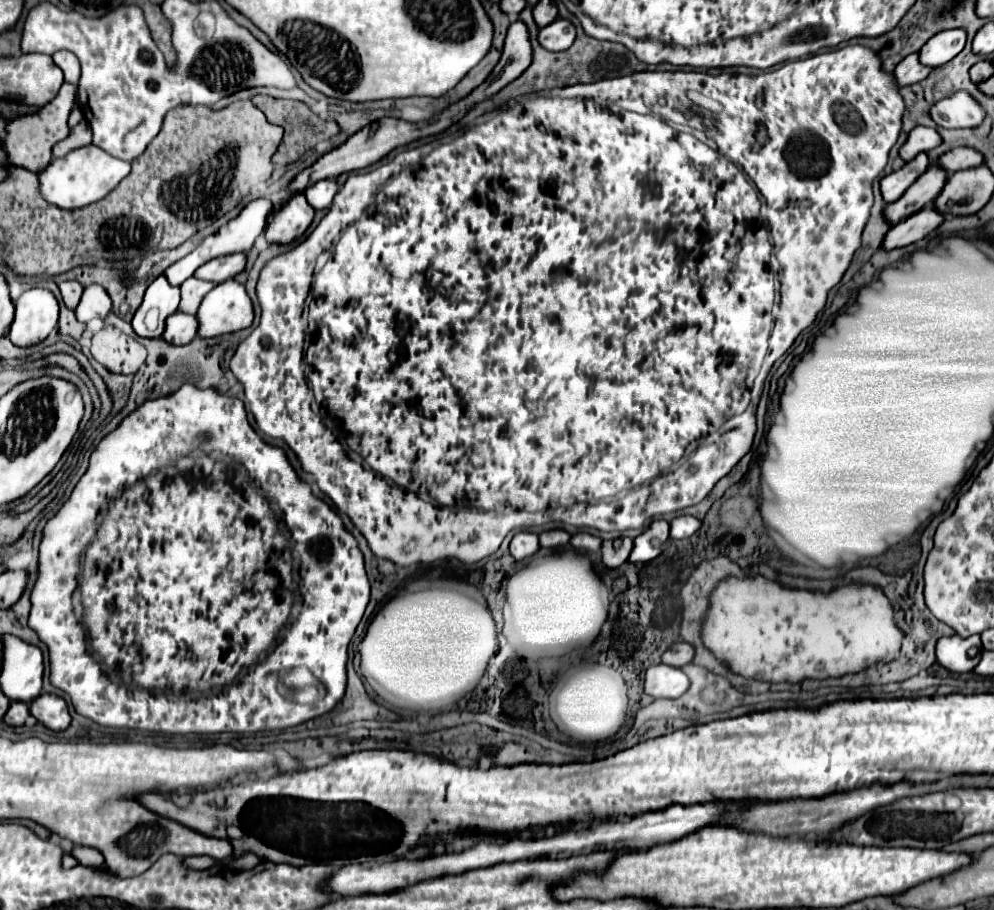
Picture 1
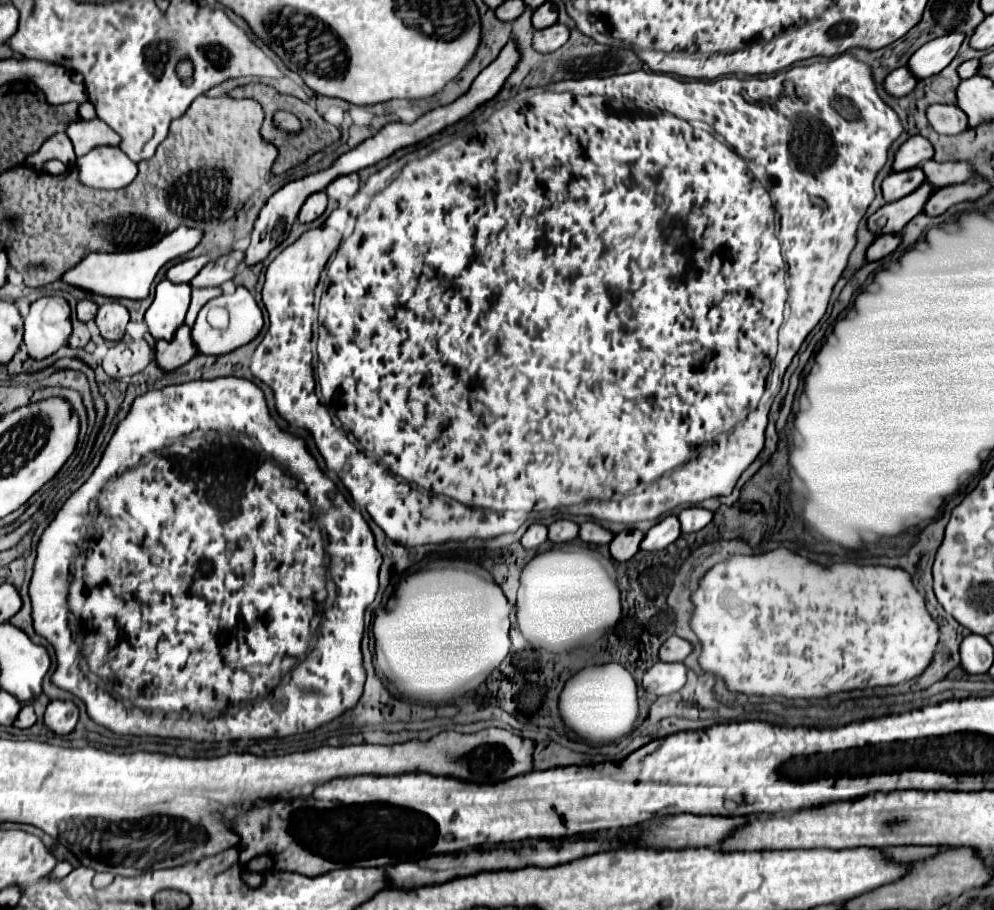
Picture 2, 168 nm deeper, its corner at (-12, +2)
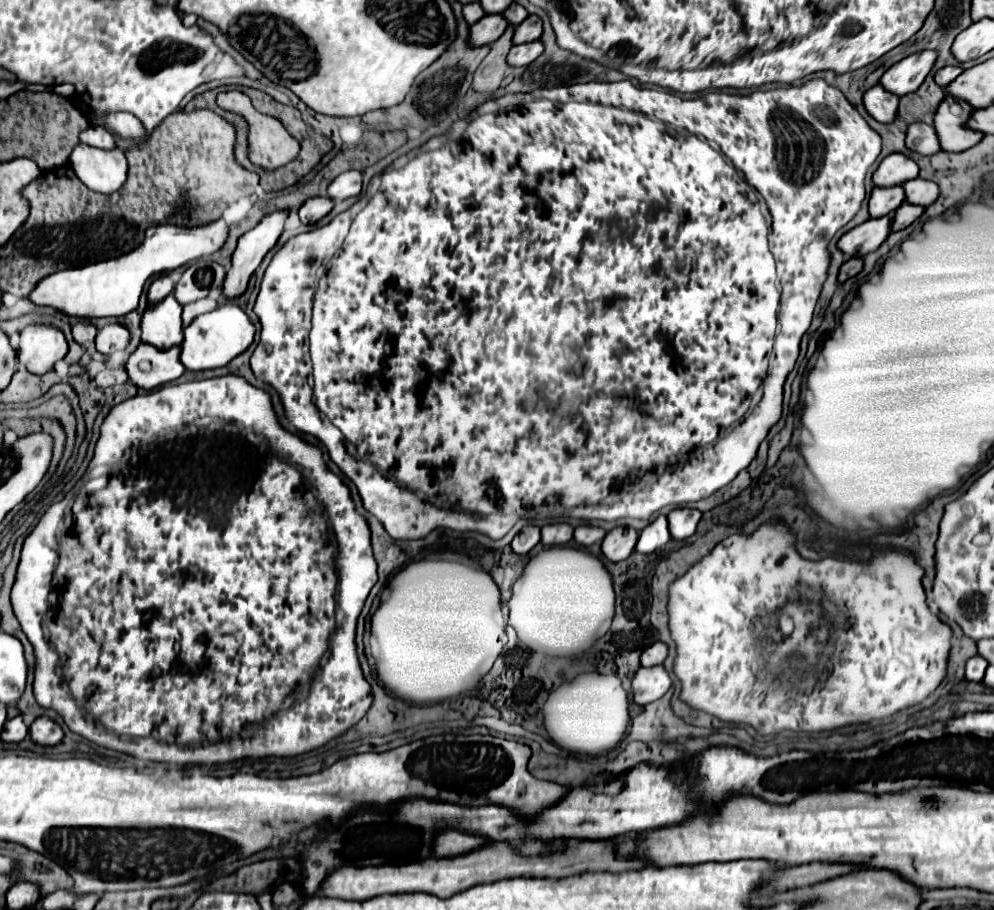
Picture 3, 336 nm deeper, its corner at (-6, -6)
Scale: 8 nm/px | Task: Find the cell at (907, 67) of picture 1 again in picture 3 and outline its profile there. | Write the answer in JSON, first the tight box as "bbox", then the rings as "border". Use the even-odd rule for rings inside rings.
{"bbox":[863,84,899,124],"border":[[[881,84],[873,86],[871,90],[865,92],[863,96],[863,104],[867,108],[867,112],[877,120],[877,122],[883,122],[883,124],[889,124],[893,122],[895,114],[897,114],[897,104],[899,104],[899,98],[891,92],[887,92]]]}

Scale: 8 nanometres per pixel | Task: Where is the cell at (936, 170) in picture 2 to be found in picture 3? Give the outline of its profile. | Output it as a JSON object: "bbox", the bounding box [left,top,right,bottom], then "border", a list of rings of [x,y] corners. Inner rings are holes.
{"bbox":[903,178,939,206],"border":[[[913,178],[903,184],[907,202],[919,204],[919,206],[931,206],[939,198],[939,186],[935,182],[927,182],[923,178]]]}

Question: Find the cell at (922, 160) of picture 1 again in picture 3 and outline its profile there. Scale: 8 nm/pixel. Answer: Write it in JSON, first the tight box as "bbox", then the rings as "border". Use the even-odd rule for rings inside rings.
{"bbox":[869,186,905,218],"border":[[[891,186],[891,188],[873,188],[871,200],[869,200],[869,214],[871,218],[881,218],[891,212],[895,212],[905,202],[903,188]]]}

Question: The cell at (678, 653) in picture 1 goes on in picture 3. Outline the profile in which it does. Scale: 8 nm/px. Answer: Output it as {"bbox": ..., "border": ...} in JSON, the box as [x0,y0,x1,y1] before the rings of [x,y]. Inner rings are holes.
{"bbox":[641,642,667,668],"border":[[[655,642],[653,646],[649,646],[643,654],[641,654],[641,666],[651,668],[651,666],[659,666],[663,664],[663,660],[667,658],[667,646],[663,642]]]}

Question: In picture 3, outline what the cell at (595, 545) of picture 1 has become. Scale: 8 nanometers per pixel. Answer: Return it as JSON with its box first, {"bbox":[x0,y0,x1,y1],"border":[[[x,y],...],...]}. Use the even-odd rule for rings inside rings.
{"bbox":[575,526,605,546],"border":[[[577,526],[575,528],[575,542],[579,546],[593,546],[605,538],[603,528],[593,528],[593,526]]]}

